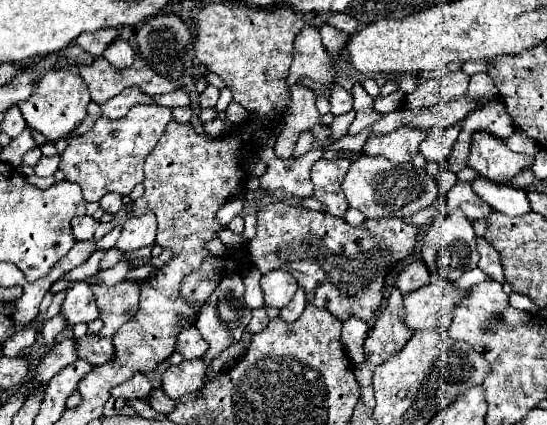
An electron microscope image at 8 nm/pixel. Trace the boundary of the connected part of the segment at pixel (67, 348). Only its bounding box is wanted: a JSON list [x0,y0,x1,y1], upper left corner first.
[33,339,77,383]

